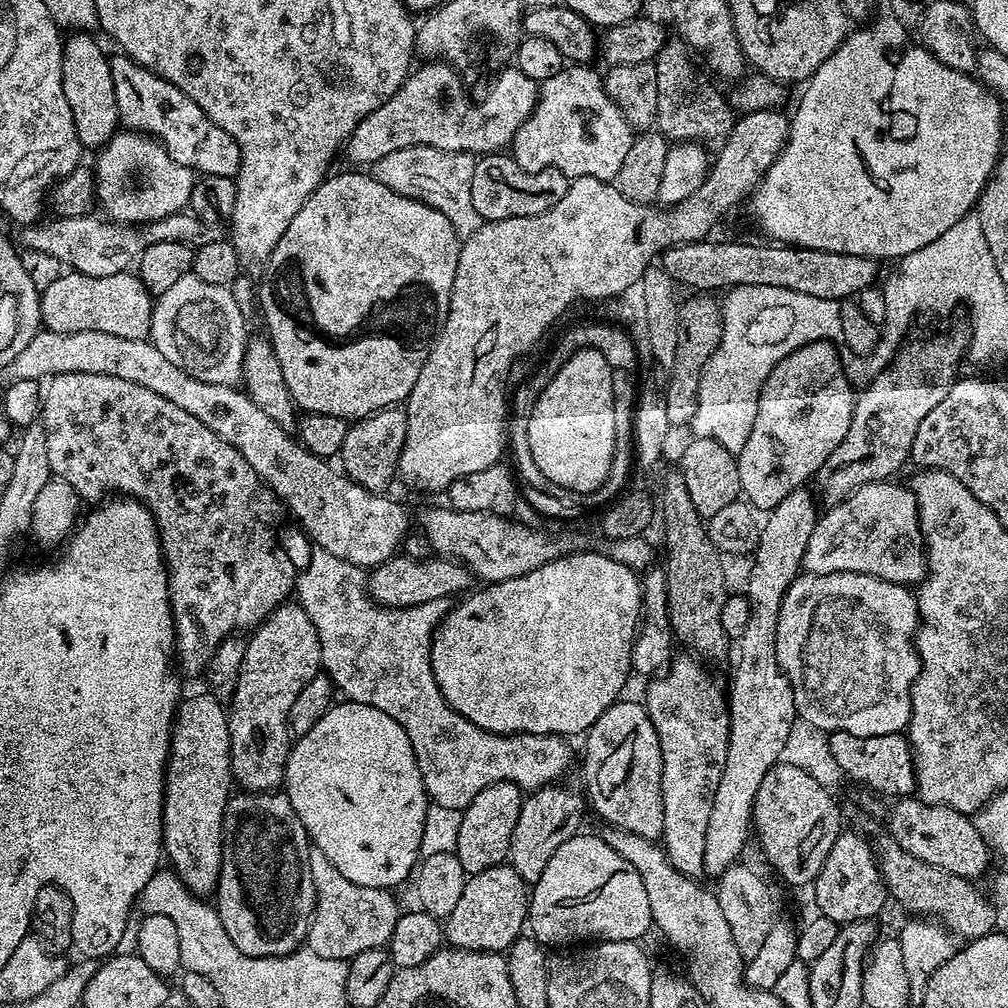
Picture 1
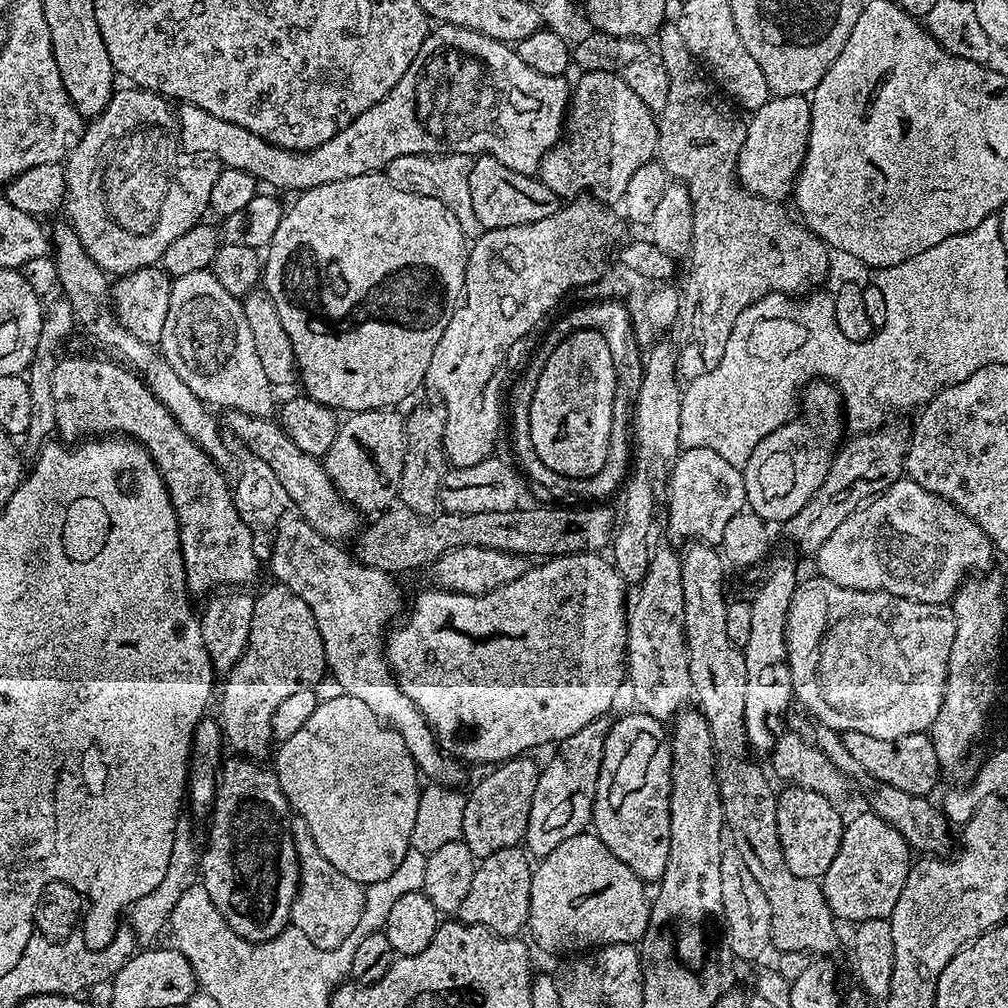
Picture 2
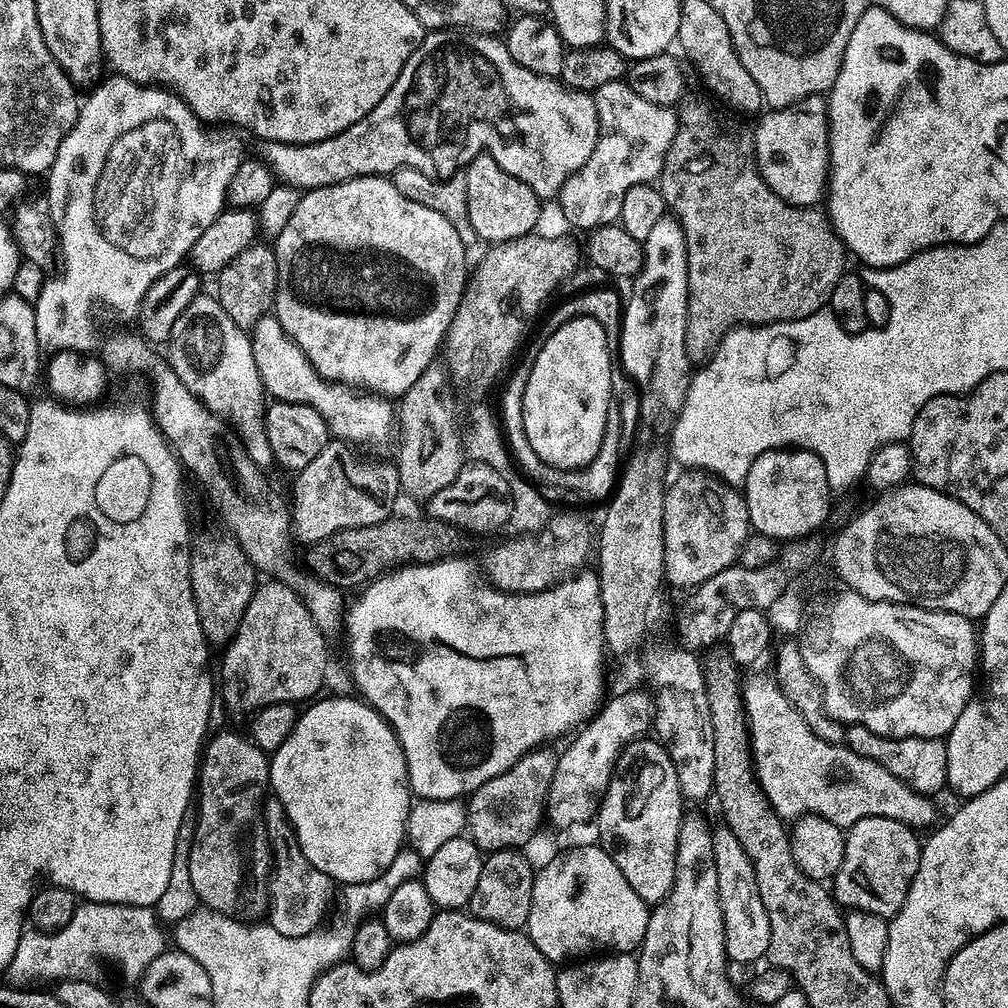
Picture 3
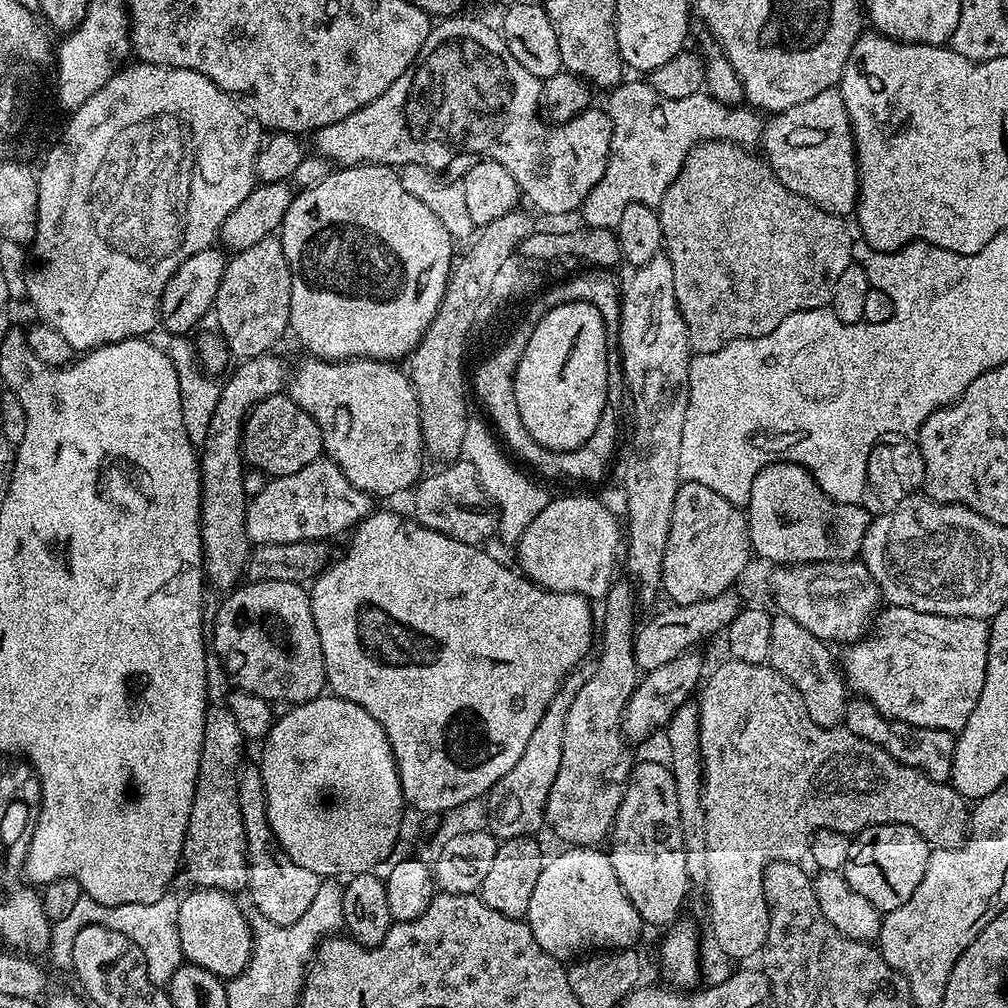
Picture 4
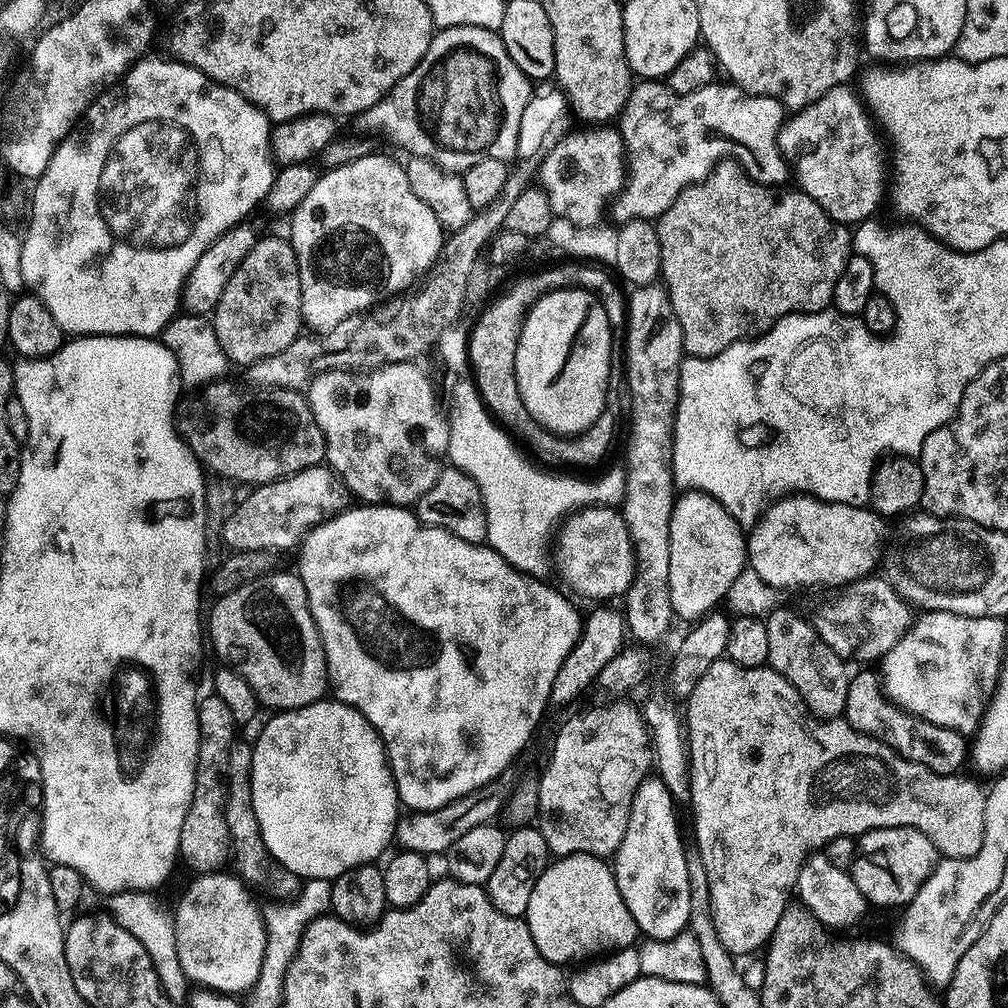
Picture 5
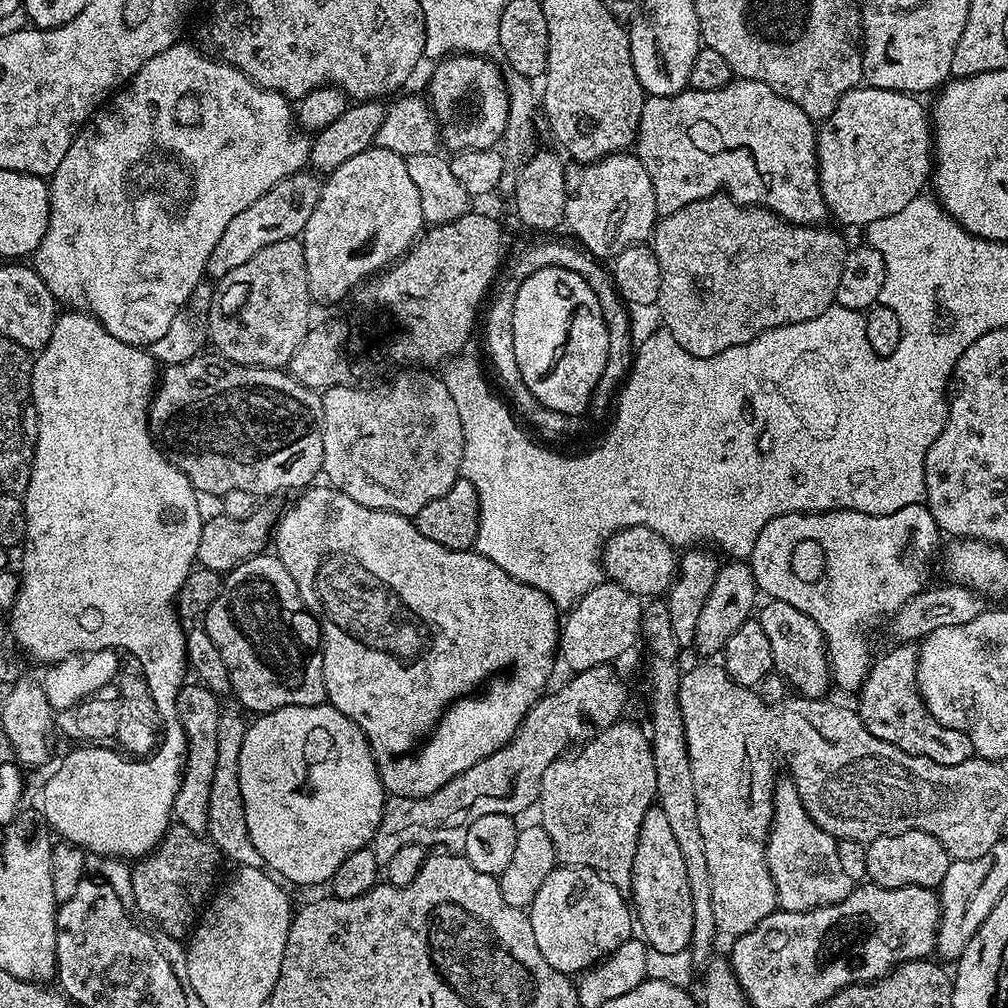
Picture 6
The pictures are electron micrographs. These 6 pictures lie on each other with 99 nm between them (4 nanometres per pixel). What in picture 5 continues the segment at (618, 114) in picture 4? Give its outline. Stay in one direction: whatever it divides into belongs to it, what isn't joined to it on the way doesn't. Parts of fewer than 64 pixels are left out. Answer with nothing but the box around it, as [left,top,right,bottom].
[610,79,790,222]

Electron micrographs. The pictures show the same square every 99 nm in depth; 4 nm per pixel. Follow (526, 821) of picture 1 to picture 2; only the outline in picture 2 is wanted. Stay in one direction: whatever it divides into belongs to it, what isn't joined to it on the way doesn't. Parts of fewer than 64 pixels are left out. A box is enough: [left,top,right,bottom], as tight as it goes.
[523,716,609,857]

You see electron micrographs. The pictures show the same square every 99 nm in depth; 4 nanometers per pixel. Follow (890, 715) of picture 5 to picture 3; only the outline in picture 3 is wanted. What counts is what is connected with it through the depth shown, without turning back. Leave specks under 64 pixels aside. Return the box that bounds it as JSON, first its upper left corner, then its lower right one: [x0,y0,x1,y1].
[843,724,946,794]

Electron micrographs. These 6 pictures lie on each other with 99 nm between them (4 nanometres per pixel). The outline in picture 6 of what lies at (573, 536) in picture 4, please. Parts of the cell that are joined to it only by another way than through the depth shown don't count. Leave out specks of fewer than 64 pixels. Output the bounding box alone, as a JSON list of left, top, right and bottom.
[602,526,678,598]

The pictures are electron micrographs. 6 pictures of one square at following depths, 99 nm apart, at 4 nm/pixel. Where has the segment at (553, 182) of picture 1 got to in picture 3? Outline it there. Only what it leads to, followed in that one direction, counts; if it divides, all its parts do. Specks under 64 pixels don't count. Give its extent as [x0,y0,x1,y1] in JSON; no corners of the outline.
[462,154,540,241]

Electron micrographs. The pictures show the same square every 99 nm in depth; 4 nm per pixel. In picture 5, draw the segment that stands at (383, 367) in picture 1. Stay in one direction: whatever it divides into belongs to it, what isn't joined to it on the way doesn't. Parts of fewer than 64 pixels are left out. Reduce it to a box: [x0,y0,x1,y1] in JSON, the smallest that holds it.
[290,154,446,333]

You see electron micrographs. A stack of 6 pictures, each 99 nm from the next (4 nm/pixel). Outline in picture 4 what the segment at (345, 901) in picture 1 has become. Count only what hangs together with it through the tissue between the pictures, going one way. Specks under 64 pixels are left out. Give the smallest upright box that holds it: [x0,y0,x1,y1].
[236,762,321,924]

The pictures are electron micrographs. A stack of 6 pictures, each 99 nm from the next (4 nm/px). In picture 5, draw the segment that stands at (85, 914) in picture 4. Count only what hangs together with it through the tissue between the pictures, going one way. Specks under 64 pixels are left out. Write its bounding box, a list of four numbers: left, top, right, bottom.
[107,890,190,1006]

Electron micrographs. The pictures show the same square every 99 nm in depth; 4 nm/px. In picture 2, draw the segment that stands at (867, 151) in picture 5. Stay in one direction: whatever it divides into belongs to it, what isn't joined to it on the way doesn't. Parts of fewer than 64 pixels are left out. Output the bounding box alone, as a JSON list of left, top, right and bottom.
[736,95,812,202]

